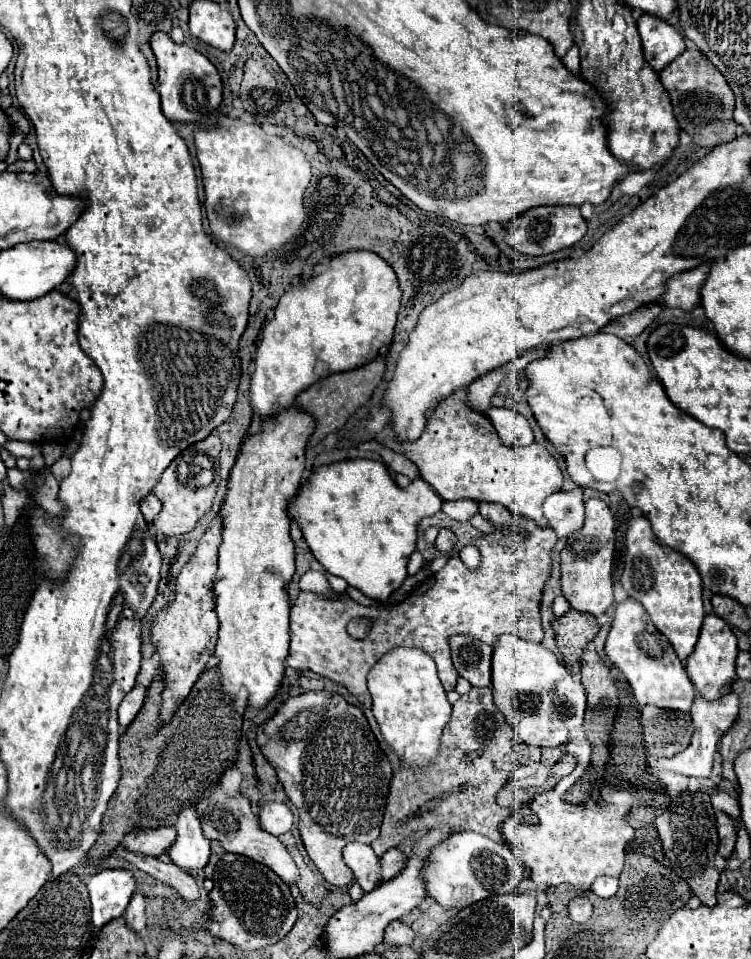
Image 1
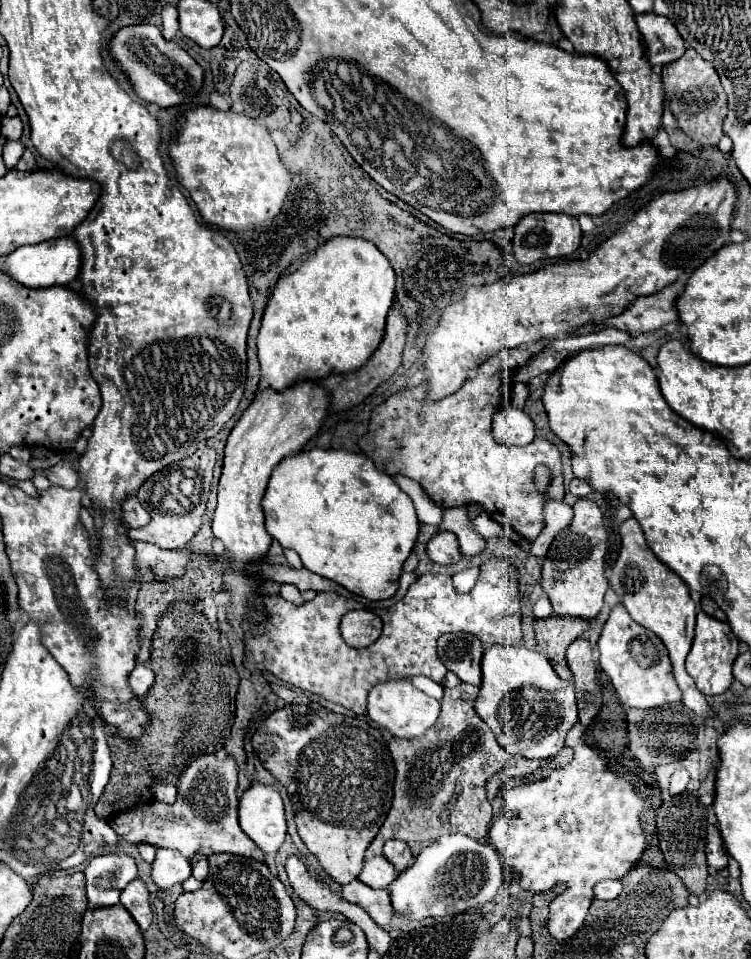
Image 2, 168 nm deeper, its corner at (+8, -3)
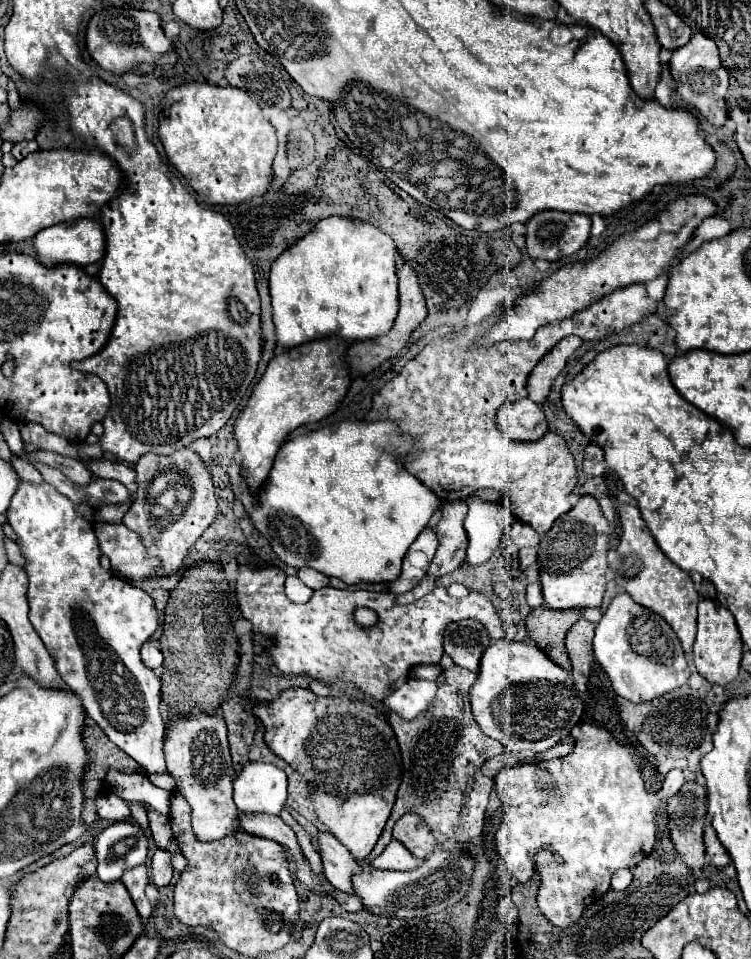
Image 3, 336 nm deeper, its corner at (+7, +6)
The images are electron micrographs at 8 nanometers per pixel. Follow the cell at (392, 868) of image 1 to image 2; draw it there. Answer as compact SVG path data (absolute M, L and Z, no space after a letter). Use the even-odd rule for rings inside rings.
M390 839L384 845L384 857L396 867L396 871L404 871L406 867L410 867L414 863L414 855L410 853L408 845L398 839Z

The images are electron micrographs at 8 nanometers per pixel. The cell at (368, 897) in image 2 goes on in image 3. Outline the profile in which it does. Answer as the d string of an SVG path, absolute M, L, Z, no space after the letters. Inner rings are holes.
M317 832L317 844L319 844L319 854L321 854L321 860L323 860L327 880L337 890L353 894L351 874L355 870L359 870L361 866L353 860L349 850L335 836L331 836L327 832Z

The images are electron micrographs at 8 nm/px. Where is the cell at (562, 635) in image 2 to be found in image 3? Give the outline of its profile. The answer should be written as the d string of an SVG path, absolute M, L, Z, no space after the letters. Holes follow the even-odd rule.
M535 608L527 616L527 636L563 670L571 670L571 660L565 650L565 636L581 614L583 610Z

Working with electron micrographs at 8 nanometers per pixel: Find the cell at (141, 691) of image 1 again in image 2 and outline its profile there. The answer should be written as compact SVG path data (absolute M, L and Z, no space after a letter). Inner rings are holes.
M136 667L130 675L128 675L128 685L130 685L130 691L132 695L136 697L144 697L150 689L150 685L154 683L154 673L150 667Z

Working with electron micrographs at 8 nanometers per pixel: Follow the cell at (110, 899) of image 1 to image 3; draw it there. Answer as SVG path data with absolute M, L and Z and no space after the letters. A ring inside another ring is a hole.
M121 820L107 826L95 840L97 852L97 876L103 882L113 882L123 876L125 870L145 864L149 838L137 822Z

